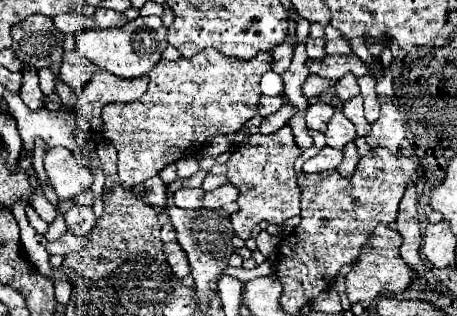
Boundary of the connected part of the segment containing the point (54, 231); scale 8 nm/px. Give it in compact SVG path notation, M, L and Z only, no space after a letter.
M57 212L55 220L49 224L48 231L45 234L45 237L48 241L52 242L57 238L60 238L67 231L65 220L62 214Z

